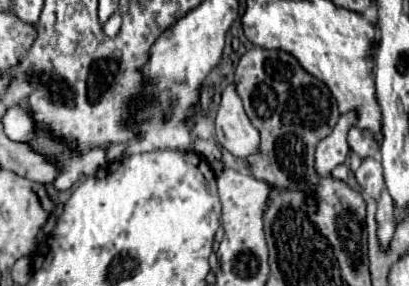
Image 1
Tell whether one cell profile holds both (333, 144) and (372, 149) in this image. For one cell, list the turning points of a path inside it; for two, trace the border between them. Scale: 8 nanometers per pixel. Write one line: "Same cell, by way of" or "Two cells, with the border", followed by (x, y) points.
Two cells, with the border (352, 154), (350, 151), (349, 143), (347, 142), (347, 136), (348, 131), (356, 127)

